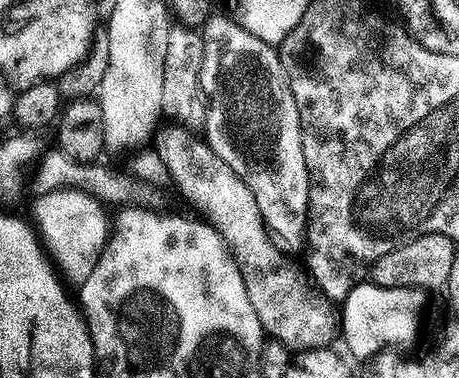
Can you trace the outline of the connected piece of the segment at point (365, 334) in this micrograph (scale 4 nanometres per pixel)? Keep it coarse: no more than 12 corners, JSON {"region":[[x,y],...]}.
{"region":[[362,282],[341,306],[358,360],[416,340],[426,291]]}

